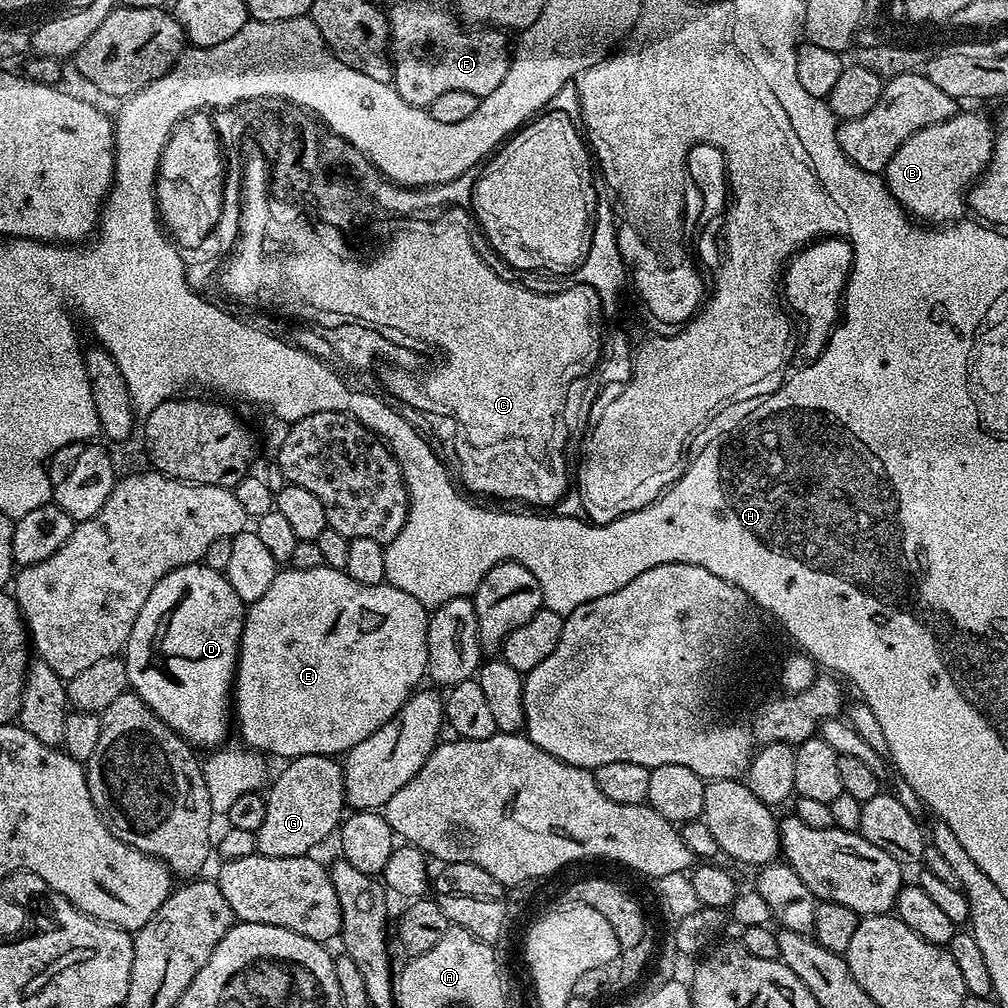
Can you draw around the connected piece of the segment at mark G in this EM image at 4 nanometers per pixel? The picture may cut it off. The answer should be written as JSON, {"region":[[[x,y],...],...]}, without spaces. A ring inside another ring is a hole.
{"region":[[[298,756],[285,764],[288,765],[277,776],[275,773],[267,789],[266,819],[255,833],[257,853],[270,858],[309,855],[315,844],[322,843],[331,832],[333,835],[339,829],[346,815],[344,770],[339,759]]]}

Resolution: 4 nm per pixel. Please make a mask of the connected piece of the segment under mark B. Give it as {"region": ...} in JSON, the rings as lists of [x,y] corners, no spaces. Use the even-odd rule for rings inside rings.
{"region":[[[957,111],[948,120],[918,130],[910,138],[906,138],[902,146],[898,146],[886,169],[886,183],[890,194],[917,221],[928,226],[951,225],[965,215],[968,190],[992,161],[992,148],[995,145],[996,134],[991,119],[987,120],[980,112]]]}

